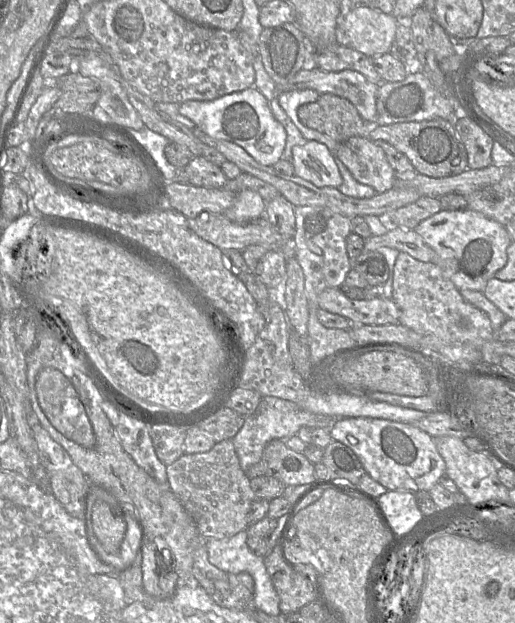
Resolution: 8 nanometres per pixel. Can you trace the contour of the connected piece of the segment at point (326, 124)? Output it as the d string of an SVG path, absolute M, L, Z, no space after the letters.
M330 93L320 94L315 102L298 109L301 122L337 143L351 137L368 137L378 123L364 120L355 106L345 98Z

